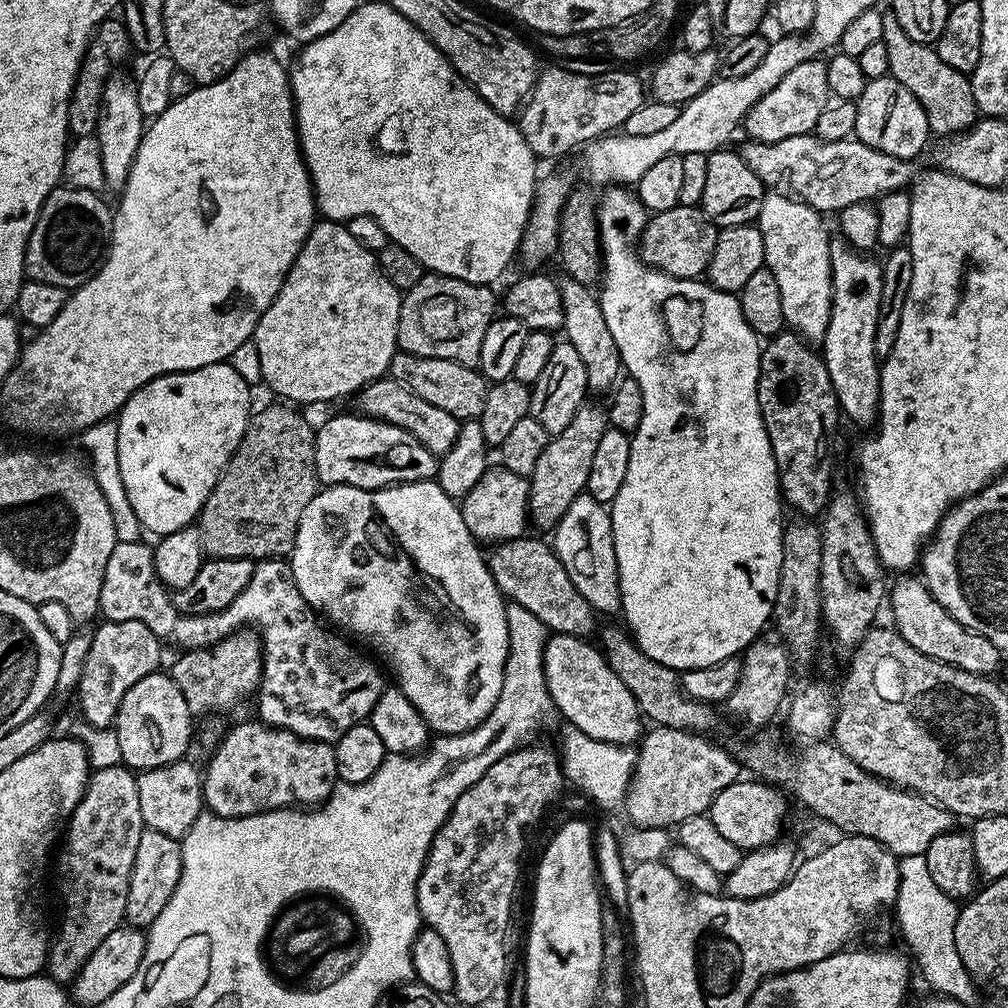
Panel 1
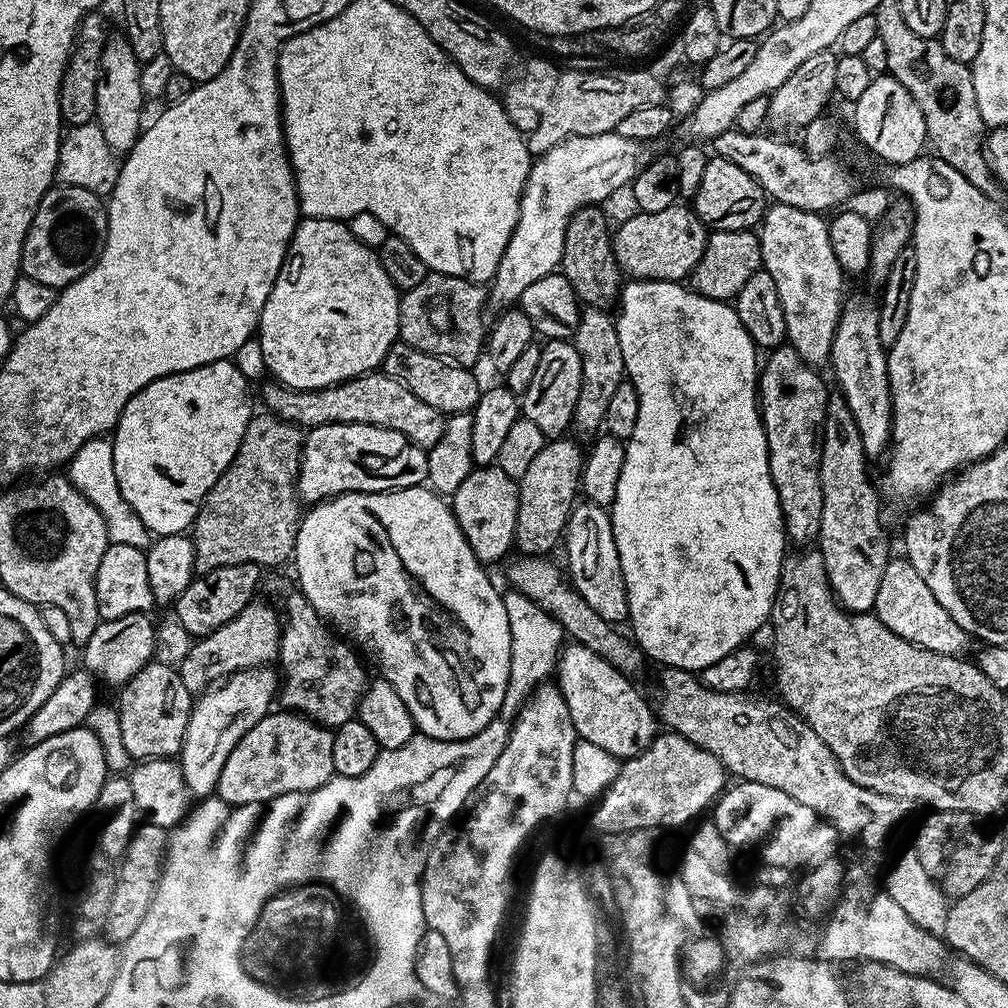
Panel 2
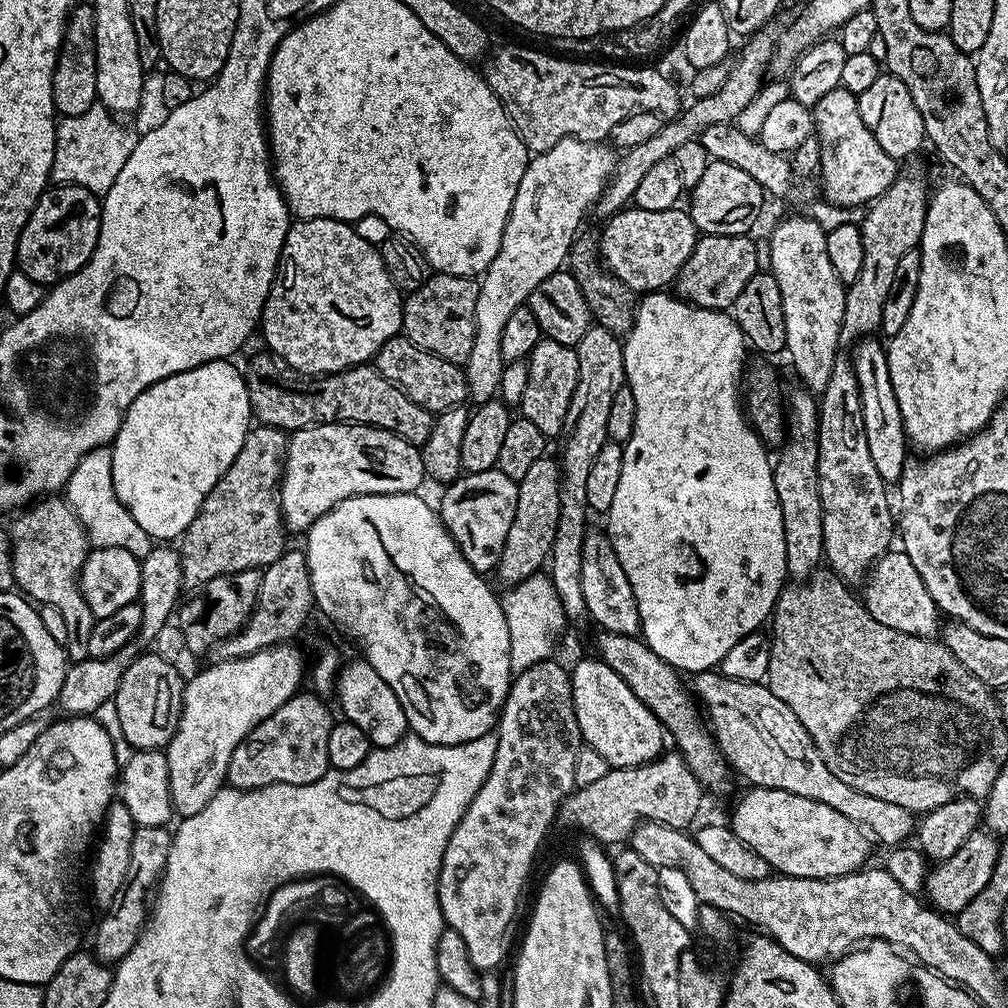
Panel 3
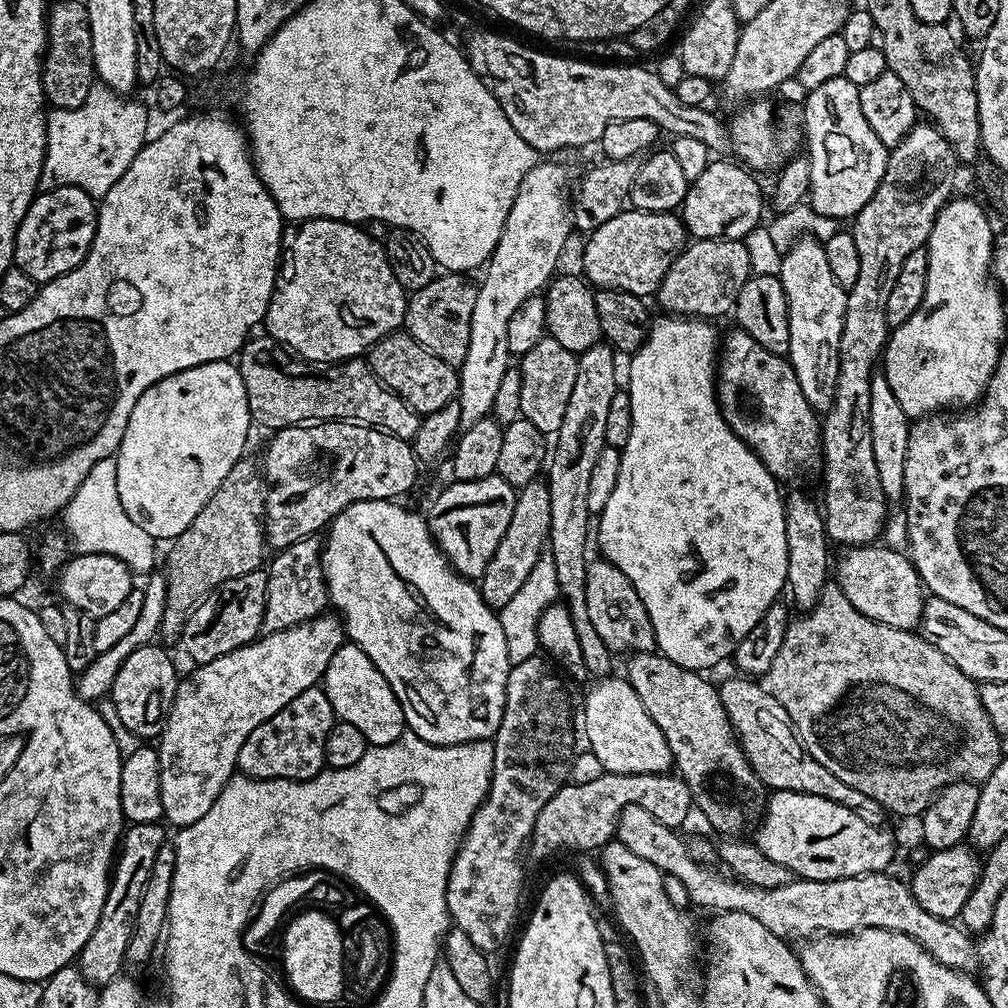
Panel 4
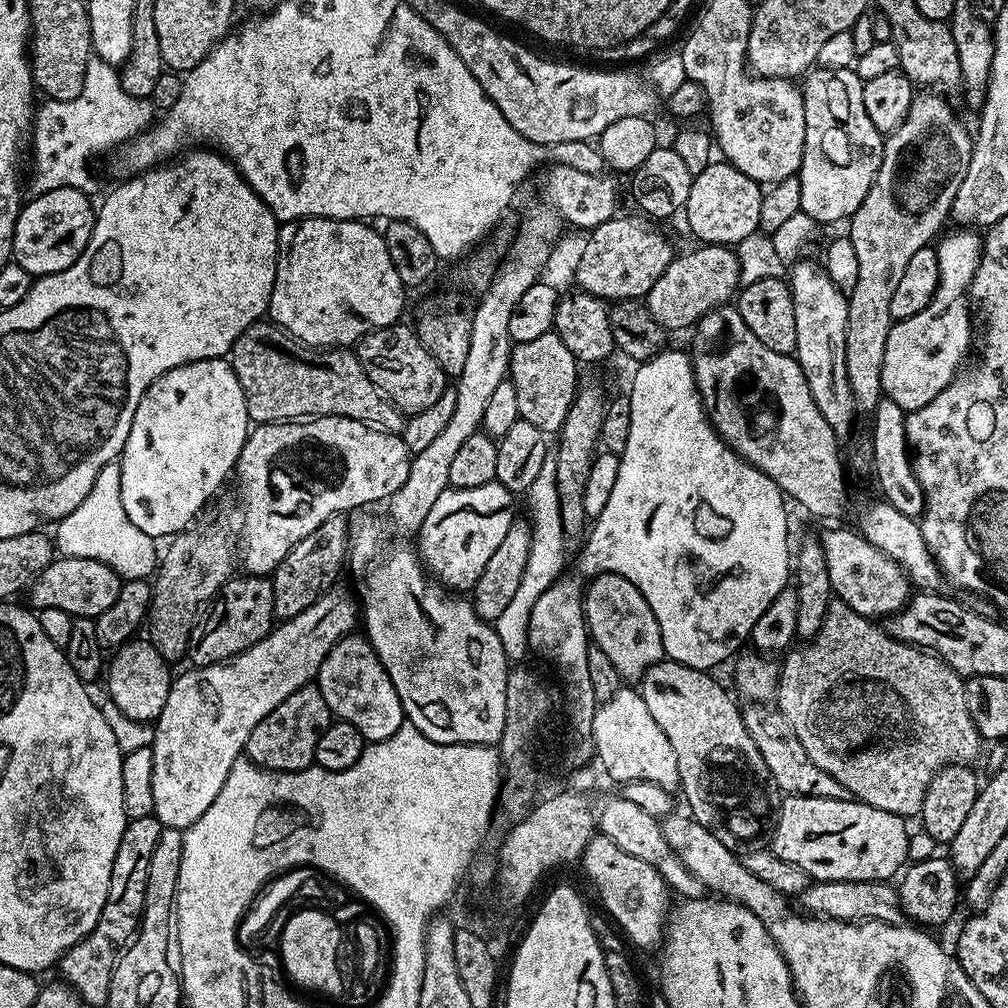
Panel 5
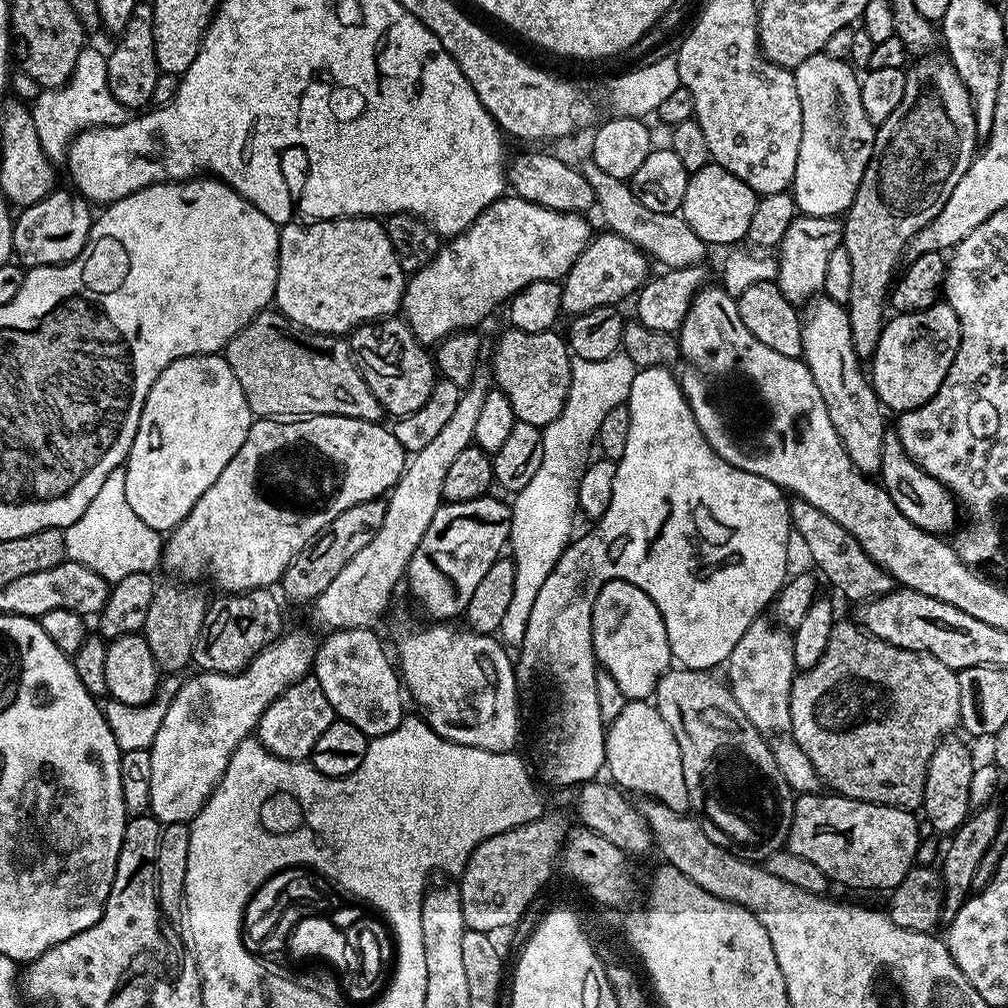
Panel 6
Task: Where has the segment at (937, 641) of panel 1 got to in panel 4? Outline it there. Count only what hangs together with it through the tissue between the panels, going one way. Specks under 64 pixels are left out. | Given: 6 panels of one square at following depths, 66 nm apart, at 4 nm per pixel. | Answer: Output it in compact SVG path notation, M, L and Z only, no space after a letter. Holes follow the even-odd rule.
M877 542L845 547L841 551L844 553L834 560L834 583L846 594L854 610L866 614L866 618L886 626L915 629L924 609L926 589L909 557L882 545Z

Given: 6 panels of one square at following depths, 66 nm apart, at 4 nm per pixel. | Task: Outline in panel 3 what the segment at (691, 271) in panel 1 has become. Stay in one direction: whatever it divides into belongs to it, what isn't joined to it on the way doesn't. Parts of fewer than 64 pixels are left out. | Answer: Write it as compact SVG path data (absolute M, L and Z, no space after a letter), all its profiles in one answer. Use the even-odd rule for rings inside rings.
M683 207L666 210L623 208L607 217L604 233L599 233L599 255L605 269L616 275L635 294L667 289L694 250L698 233L692 216Z

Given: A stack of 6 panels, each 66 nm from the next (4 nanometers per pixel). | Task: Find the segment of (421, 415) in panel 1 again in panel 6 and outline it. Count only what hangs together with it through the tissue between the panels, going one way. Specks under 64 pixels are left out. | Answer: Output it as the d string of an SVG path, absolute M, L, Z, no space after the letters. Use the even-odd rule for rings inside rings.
M265 310L256 315L243 330L238 334L234 334L234 338L224 347L222 355L228 361L230 370L234 370L234 378L238 378L238 386L242 386L242 394L246 394L246 402L250 406L253 417L303 418L305 416L349 416L350 418L370 420L373 422L380 422L385 419L386 413L384 408L378 402L378 398L374 398L370 386L366 386L360 369L356 367L356 362L352 358L352 351L348 349L347 339L306 330L302 326L290 322L290 318L283 316L279 310Z

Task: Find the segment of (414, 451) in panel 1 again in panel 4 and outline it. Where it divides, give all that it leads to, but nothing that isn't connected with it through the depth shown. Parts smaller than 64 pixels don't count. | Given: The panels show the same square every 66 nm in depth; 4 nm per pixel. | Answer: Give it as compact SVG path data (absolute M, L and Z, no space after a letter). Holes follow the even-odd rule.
M330 420L309 422L294 428L281 428L271 433L272 441L264 452L262 475L270 486L264 501L266 540L273 549L288 548L307 536L316 536L327 529L332 519L359 500L390 500L400 498L416 484L418 461L409 441L399 440L391 434L367 424Z

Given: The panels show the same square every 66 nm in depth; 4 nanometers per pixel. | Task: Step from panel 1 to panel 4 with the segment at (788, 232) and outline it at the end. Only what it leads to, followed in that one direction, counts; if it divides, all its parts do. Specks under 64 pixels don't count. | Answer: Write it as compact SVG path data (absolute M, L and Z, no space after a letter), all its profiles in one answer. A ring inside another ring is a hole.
M810 235L796 239L787 253L779 257L778 275L782 282L782 290L786 290L786 302L790 314L790 346L786 357L792 363L794 374L798 378L798 386L802 386L802 394L806 394L806 402L817 412L823 414L832 409L838 386L838 350L842 346L842 326L846 314L848 293L838 282L834 282L834 273L826 262L826 250L823 243Z

